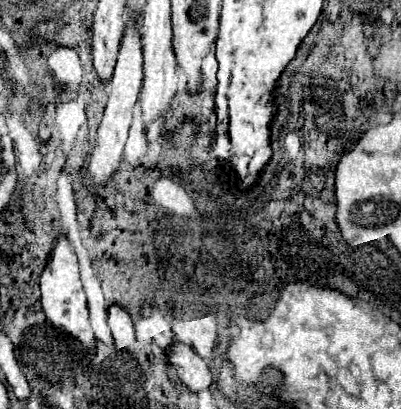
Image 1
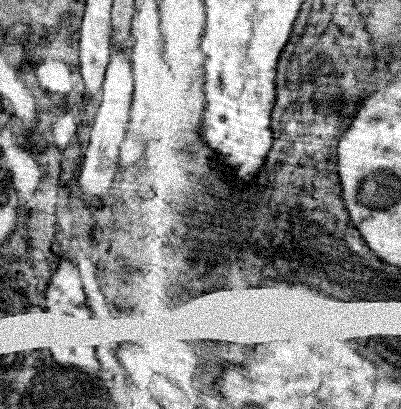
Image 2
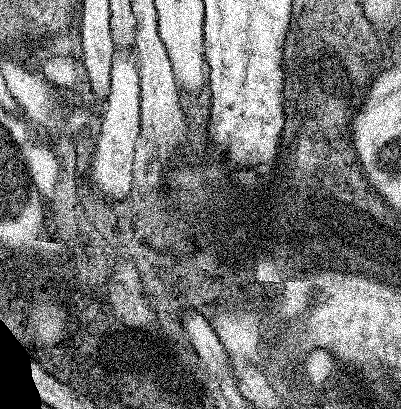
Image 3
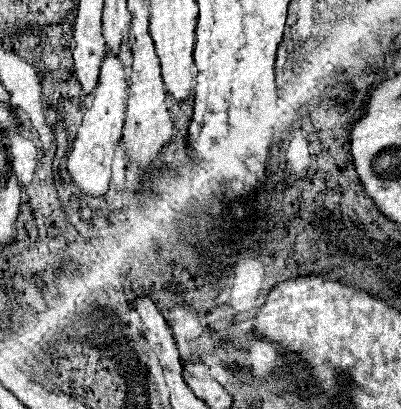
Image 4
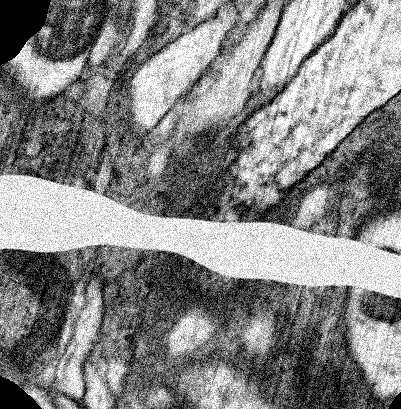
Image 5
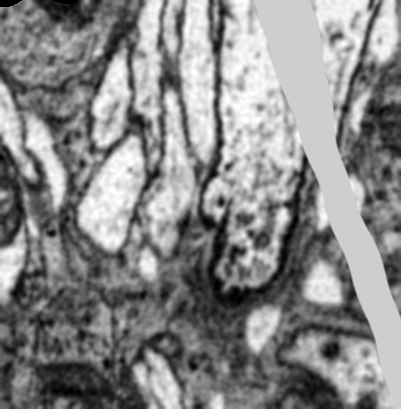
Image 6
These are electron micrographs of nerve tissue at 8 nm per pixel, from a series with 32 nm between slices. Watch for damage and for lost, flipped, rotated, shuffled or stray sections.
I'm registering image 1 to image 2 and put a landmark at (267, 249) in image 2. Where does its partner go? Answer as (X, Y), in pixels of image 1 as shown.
(261, 271)

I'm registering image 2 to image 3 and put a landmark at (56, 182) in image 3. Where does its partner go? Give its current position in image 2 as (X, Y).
(37, 192)

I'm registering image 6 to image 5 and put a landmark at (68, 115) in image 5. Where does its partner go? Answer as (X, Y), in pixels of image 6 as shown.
(40, 288)

